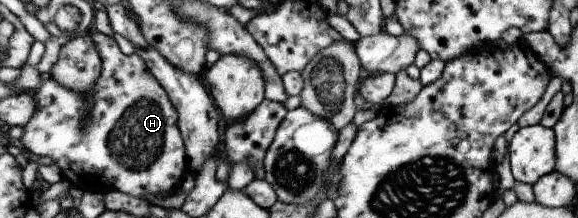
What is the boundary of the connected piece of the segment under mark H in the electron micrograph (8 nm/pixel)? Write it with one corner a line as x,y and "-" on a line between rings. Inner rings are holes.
92,29
88,34
97,46
102,61
92,105
87,106
75,92
66,90
53,79
43,82
37,87
38,110
23,128
25,134
17,144
39,157
51,157
58,165
63,180
70,187
84,192
105,193
115,189
130,196
147,197
149,193
157,191
173,191
186,173
185,169
189,169
184,141
178,128
178,111
138,53
123,54
113,36
103,32

